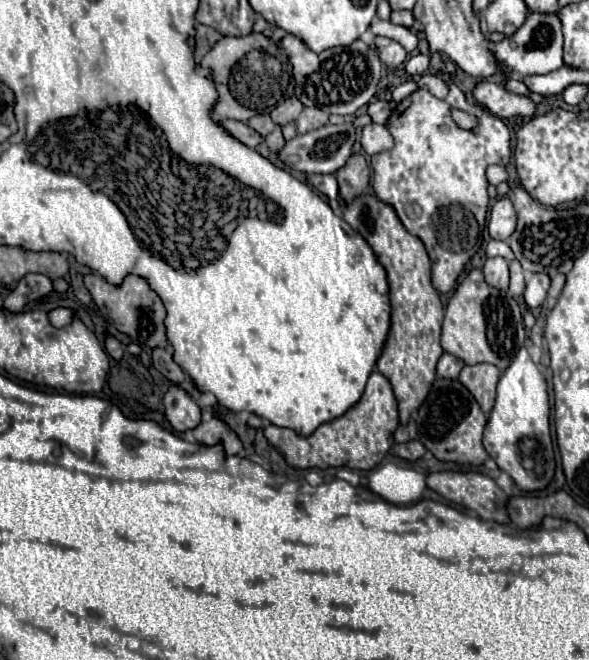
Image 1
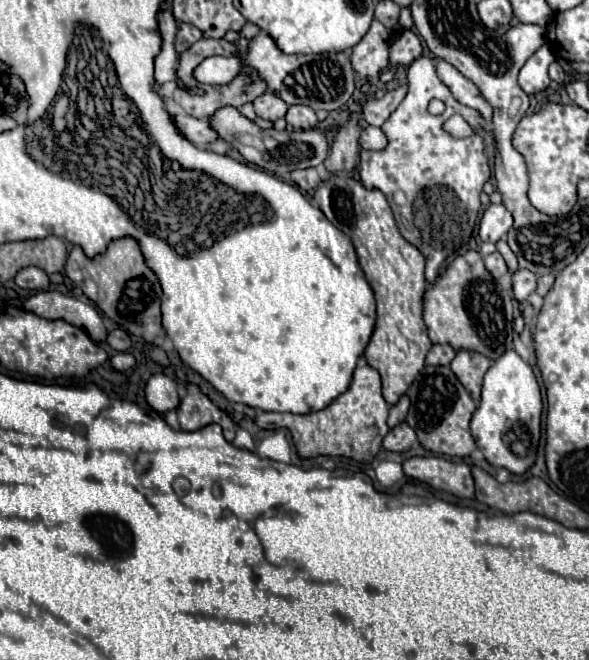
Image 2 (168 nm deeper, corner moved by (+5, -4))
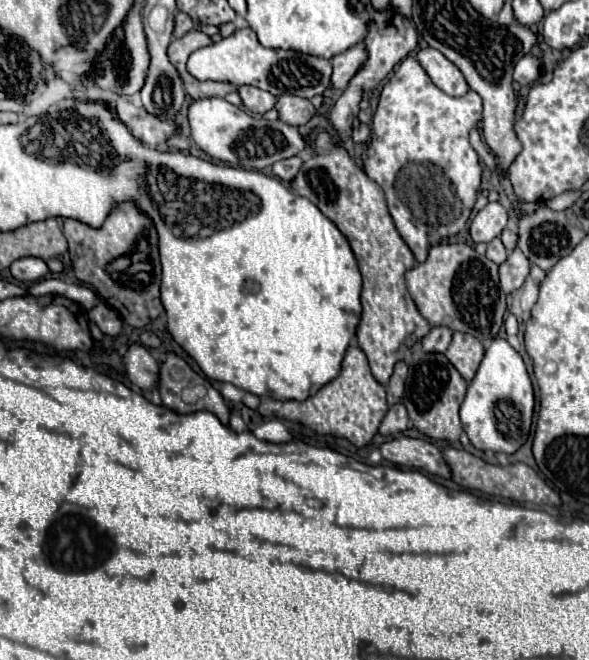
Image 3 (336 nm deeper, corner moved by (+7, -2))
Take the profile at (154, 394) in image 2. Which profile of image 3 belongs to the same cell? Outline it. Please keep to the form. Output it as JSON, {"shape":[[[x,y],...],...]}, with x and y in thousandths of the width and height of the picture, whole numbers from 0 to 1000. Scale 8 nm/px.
{"shape":[[[224,521],[211,536],[211,548],[221,579],[238,591],[268,585],[268,548],[241,521]]]}

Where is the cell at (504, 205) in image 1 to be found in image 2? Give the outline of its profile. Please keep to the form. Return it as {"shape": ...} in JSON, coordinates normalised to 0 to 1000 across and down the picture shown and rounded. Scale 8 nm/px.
{"shape":[[[832,309],[815,333],[815,361],[822,367],[846,367],[869,345],[869,324],[852,309]]]}

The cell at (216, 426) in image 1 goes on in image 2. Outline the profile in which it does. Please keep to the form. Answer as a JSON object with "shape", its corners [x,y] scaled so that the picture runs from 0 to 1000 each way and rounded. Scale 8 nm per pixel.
{"shape":[[[333,585],[319,588],[319,600],[309,606],[299,627],[302,627],[309,652],[316,652],[316,655],[340,652],[353,642],[370,642],[370,645],[377,645],[380,664],[387,670],[394,670],[401,661],[397,639],[377,621],[370,621]]]}

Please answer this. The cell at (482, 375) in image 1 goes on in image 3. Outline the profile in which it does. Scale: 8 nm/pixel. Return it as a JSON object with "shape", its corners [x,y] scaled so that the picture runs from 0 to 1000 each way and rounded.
{"shape":[[[771,503],[771,512],[754,536],[771,552],[771,558],[788,570],[788,576],[798,579],[798,573],[805,573],[805,561],[812,561],[812,548],[818,548],[822,524],[801,506]]]}

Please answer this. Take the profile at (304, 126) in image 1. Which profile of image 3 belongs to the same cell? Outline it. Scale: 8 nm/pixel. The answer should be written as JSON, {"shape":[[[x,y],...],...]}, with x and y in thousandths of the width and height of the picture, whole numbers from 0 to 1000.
{"shape":[[[479,142],[469,152],[465,164],[472,167],[472,179],[492,191],[520,188],[537,170],[523,148],[509,148],[509,145],[496,145],[496,142]]]}

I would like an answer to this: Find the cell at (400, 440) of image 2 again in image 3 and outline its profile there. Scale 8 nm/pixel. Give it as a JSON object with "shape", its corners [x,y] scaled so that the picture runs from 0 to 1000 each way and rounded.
{"shape":[[[676,609],[676,612],[659,618],[655,630],[649,633],[649,642],[645,642],[642,655],[649,661],[666,661],[666,658],[676,658],[689,648],[693,648],[693,624],[689,624],[689,615],[683,609]]]}

